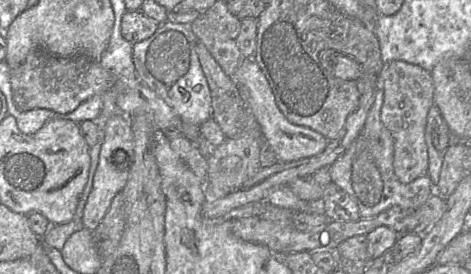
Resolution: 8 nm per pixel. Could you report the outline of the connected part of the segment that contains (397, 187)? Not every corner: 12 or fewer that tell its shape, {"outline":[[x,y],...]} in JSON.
{"outline":[[378,88],[361,133],[329,166],[362,219],[417,209],[428,173],[400,182]]}

